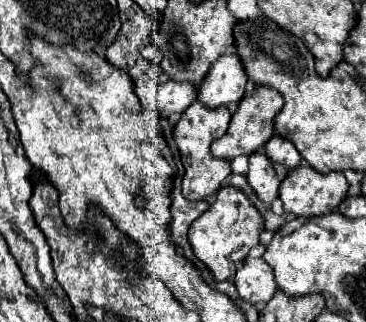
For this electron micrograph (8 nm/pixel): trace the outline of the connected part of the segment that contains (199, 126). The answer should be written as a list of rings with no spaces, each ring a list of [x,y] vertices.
[[[200,101],[192,103],[180,117],[180,121],[174,127],[174,141],[180,149],[182,155],[182,163],[186,169],[186,175],[182,179],[182,195],[188,201],[202,201],[208,195],[216,193],[222,187],[222,181],[232,173],[230,169],[230,161],[226,159],[214,159],[214,155],[210,155],[210,145],[212,141],[220,139],[230,123],[230,111],[228,107],[216,107],[216,109],[206,109]]]

